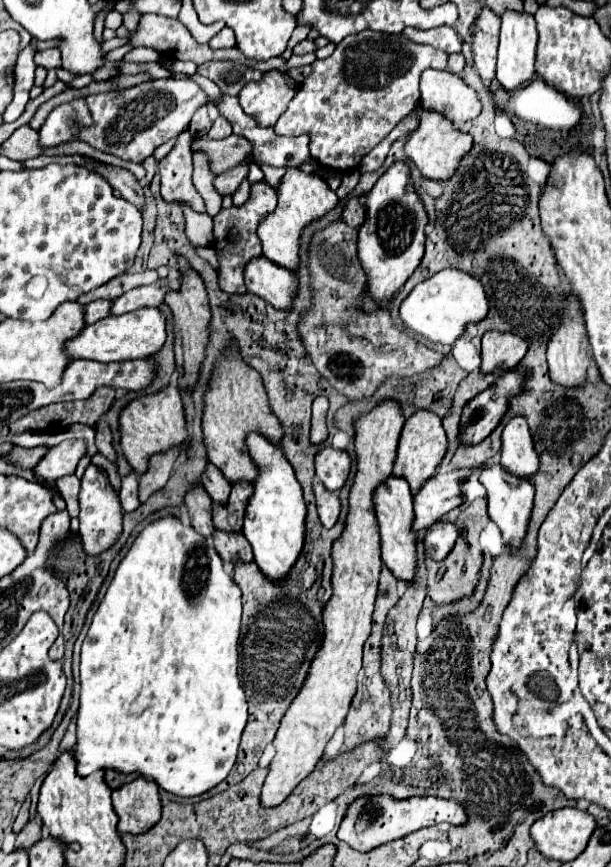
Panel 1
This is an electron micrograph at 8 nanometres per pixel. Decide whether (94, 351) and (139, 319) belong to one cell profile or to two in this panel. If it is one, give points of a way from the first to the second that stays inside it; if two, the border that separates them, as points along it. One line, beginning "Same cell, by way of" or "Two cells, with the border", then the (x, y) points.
Same cell, by way of (108, 344)

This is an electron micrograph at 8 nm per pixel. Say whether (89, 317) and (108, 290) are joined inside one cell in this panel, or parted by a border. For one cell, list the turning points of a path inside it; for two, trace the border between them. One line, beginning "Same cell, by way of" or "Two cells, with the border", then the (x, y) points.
Two cells, with the border (84, 305), (99, 299), (108, 299), (111, 301)

